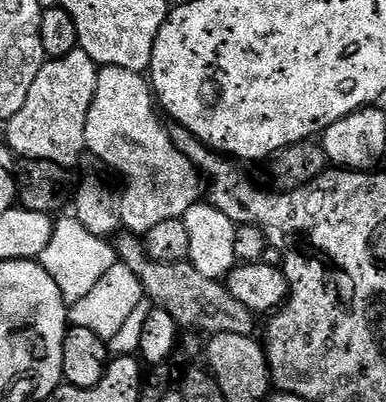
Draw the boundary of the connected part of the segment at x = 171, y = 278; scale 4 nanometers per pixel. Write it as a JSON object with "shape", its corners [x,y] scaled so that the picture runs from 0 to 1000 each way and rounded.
{"shape":[[[319,582],[303,597],[303,637],[306,644],[324,659],[334,662],[334,672],[345,672],[345,682],[355,682],[355,692],[370,704],[373,729],[383,739],[391,736],[404,749],[409,764],[422,766],[448,786],[464,808],[466,818],[518,816],[534,831],[635,831],[653,833],[663,821],[661,796],[663,779],[648,776],[635,759],[604,741],[604,731],[593,731],[585,704],[541,692],[516,667],[503,667],[490,652],[472,654],[433,654],[427,649],[394,647],[381,627],[381,609],[358,585]]]}

